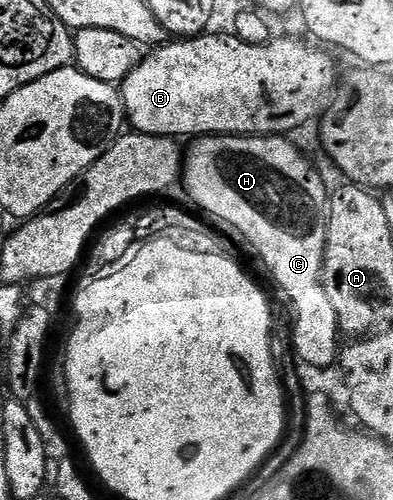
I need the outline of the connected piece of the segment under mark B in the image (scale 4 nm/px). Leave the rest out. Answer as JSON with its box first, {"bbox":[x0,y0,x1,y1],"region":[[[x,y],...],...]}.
{"bbox":[121,31,335,139],"region":[[[207,31],[202,36],[196,35],[190,39],[171,39],[158,47],[152,48],[151,53],[144,56],[129,71],[129,75],[121,83],[121,96],[123,98],[123,112],[130,128],[137,133],[152,133],[158,137],[173,137],[176,139],[194,139],[200,135],[287,135],[290,129],[299,129],[306,121],[311,121],[319,113],[327,92],[335,85],[335,61],[330,57],[326,48],[312,43],[310,40],[302,41],[299,37],[279,37],[270,39],[263,45],[250,45],[236,37],[234,32],[211,33]]]}

